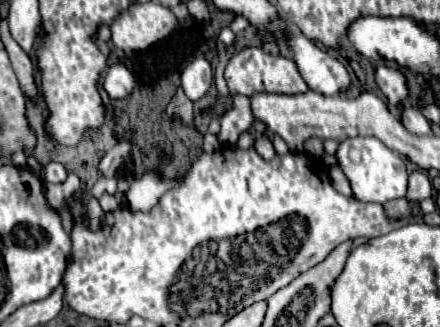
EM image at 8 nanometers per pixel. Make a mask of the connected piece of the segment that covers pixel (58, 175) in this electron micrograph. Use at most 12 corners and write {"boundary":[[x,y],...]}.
{"boundary":[[58,162],[44,166],[46,182],[66,180],[66,168]]}

